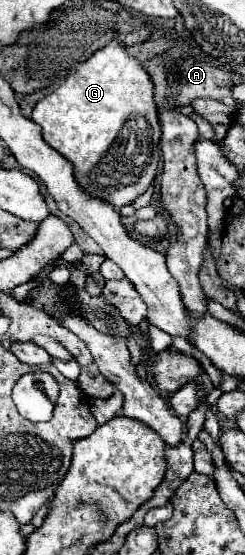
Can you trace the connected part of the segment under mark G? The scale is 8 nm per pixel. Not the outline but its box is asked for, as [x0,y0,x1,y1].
[32,41,162,207]

